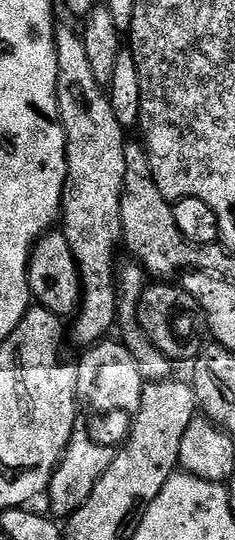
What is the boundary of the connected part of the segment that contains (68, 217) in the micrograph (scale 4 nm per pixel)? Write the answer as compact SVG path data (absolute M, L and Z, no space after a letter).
M63 22L55 25L55 49L57 50L57 106L59 107L59 117L63 123L65 130L65 138L67 139L67 181L63 187L63 207L61 209L61 231L64 238L69 242L69 250L73 250L73 258L79 263L79 280L83 283L83 295L79 301L79 307L74 313L75 320L75 340L82 346L90 346L98 344L100 340L108 335L107 332L116 327L117 321L117 290L115 282L117 279L117 263L115 264L115 251L121 248L123 238L123 227L121 226L121 194L123 193L123 183L125 182L125 170L127 169L127 146L128 137L125 138L125 129L121 122L117 122L117 114L113 114L113 106L107 99L107 93L104 85L97 82L97 78L93 75L93 70L89 67L89 57L85 55L85 42L82 35L71 24L63 24Z

